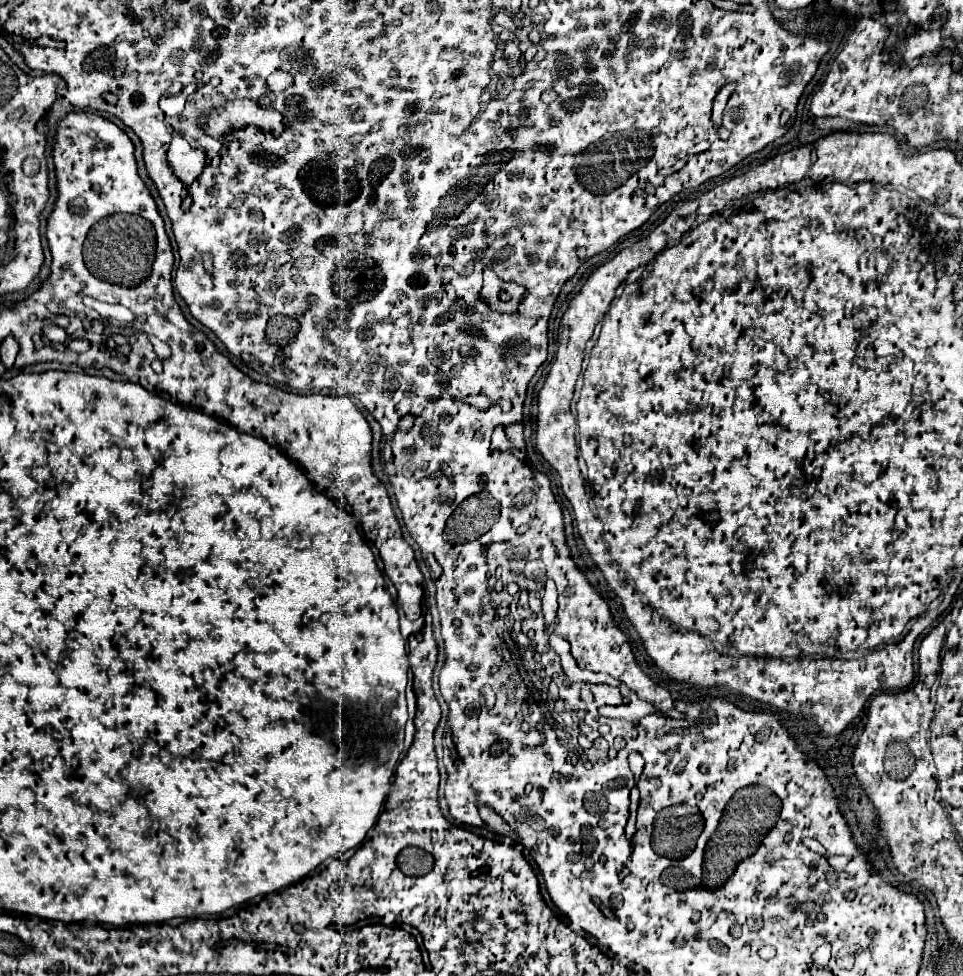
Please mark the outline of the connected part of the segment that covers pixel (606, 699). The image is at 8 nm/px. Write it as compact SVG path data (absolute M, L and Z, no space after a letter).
M611 687L611 689L605 689L605 695L593 695L594 705L599 707L599 705L621 705L623 704L623 699L618 687Z

